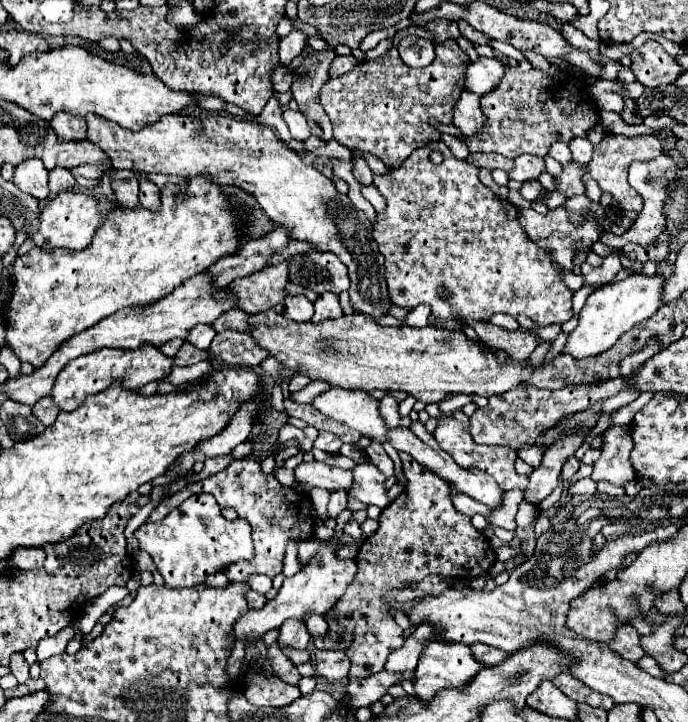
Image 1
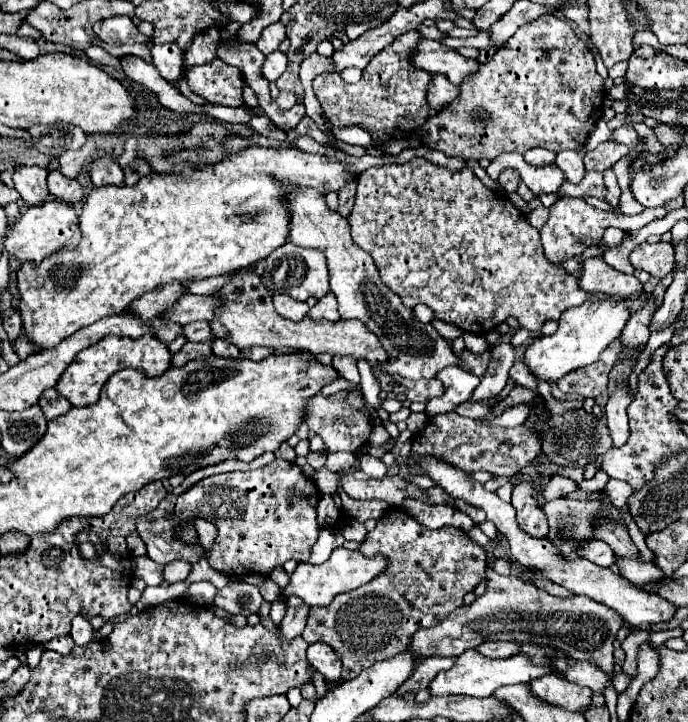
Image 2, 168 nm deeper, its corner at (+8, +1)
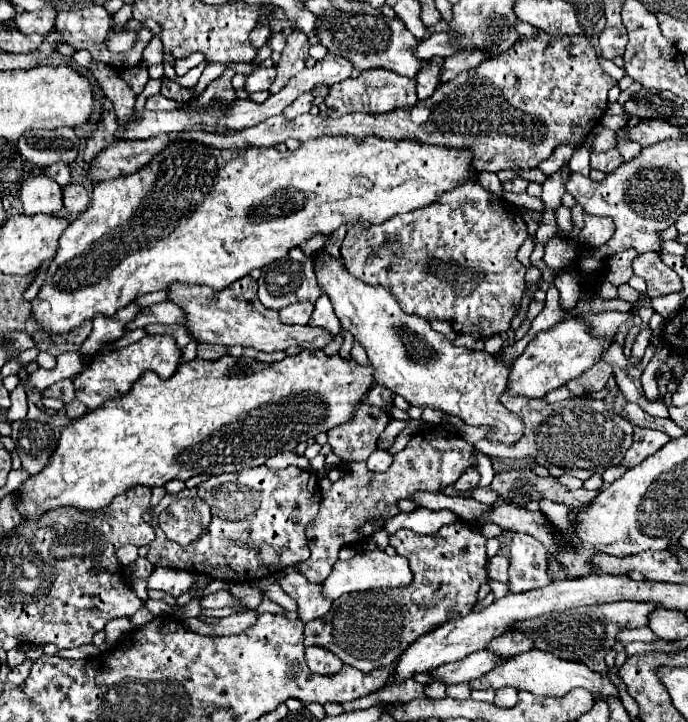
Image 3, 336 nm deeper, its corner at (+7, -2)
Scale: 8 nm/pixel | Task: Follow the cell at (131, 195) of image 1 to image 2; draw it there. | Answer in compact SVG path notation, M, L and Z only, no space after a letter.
M111 154L95 158L91 162L91 180L95 186L125 186L125 174Z

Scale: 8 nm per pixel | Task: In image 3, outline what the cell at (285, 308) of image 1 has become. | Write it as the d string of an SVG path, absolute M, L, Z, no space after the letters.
M296 303L296 305L288 305L284 309L280 309L280 321L284 321L286 325L306 325L310 321L310 315L314 311L312 303Z

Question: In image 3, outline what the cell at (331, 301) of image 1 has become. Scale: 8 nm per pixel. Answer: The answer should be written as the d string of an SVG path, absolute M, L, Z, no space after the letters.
M322 295L318 301L316 301L316 309L314 309L314 313L312 313L312 319L308 321L308 325L312 325L312 327L322 327L322 329L326 329L328 333L332 333L332 335L336 335L336 333L340 333L340 321L338 321L338 317L334 315L334 309L332 309L332 303L330 303L330 299L326 297L326 295Z

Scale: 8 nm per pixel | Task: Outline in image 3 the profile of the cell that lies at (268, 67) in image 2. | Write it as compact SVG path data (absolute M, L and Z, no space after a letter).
M260 67L260 69L256 69L256 71L246 79L244 89L246 89L248 93L266 91L266 89L272 85L274 77L276 77L276 67L268 67L268 69L266 69L266 67Z

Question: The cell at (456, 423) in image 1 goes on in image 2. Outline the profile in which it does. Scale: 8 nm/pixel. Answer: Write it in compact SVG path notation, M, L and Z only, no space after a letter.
M445 366L443 370L439 370L437 378L445 384L445 394L443 398L433 398L427 402L425 414L429 418L455 410L455 406L465 402L471 392L479 386L479 378L459 366Z

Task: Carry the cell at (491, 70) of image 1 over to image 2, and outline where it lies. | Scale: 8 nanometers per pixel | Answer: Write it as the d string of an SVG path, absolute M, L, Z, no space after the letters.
M423 40L419 44L417 54L413 54L413 62L421 70L443 74L455 86L461 86L479 70L479 62L475 58L465 58L457 50L433 40Z

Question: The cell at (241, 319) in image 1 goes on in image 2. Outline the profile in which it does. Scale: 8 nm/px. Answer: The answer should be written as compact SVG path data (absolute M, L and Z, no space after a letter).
M193 322L193 324L183 326L183 330L185 330L187 340L193 340L193 342L211 342L211 340L215 340L209 322Z

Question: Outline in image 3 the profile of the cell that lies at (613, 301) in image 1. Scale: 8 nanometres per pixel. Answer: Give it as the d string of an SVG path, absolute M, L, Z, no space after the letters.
M572 317L572 319L556 323L552 329L538 333L512 365L508 375L508 385L506 385L508 395L542 399L548 391L566 385L568 381L580 377L584 369L598 363L610 343L612 341L608 339L596 339L588 335L588 327L580 317Z

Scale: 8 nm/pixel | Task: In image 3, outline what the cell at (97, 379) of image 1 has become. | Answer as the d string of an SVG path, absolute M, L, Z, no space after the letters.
M146 335L138 343L132 343L124 349L106 351L100 353L96 359L90 361L90 365L74 377L74 389L76 399L82 401L88 409L98 409L108 399L118 399L126 395L134 381L138 381L146 371L154 371L160 377L168 379L176 373L178 365L182 363L182 351L176 347L174 337L170 335Z

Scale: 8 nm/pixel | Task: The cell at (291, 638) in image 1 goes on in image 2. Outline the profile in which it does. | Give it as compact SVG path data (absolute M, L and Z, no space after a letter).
M307 606L287 608L287 614L285 614L283 622L279 624L279 630L281 630L281 634L283 634L287 640L297 638L297 636L303 632L305 622L307 622L307 620L305 620L305 618L307 618L307 612L309 612Z

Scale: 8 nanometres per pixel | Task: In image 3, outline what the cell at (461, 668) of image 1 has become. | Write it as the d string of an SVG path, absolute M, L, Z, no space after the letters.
M532 649L528 653L516 655L508 659L504 665L492 669L492 673L486 673L484 677L470 681L472 689L500 689L500 687L516 687L520 691L530 691L534 695L544 695L544 697L564 697L570 689L574 687L584 687L588 689L596 699L608 699L608 697L620 697L618 687L604 675L588 669L584 663L574 663L566 659L558 659L552 653L544 653L540 649Z

